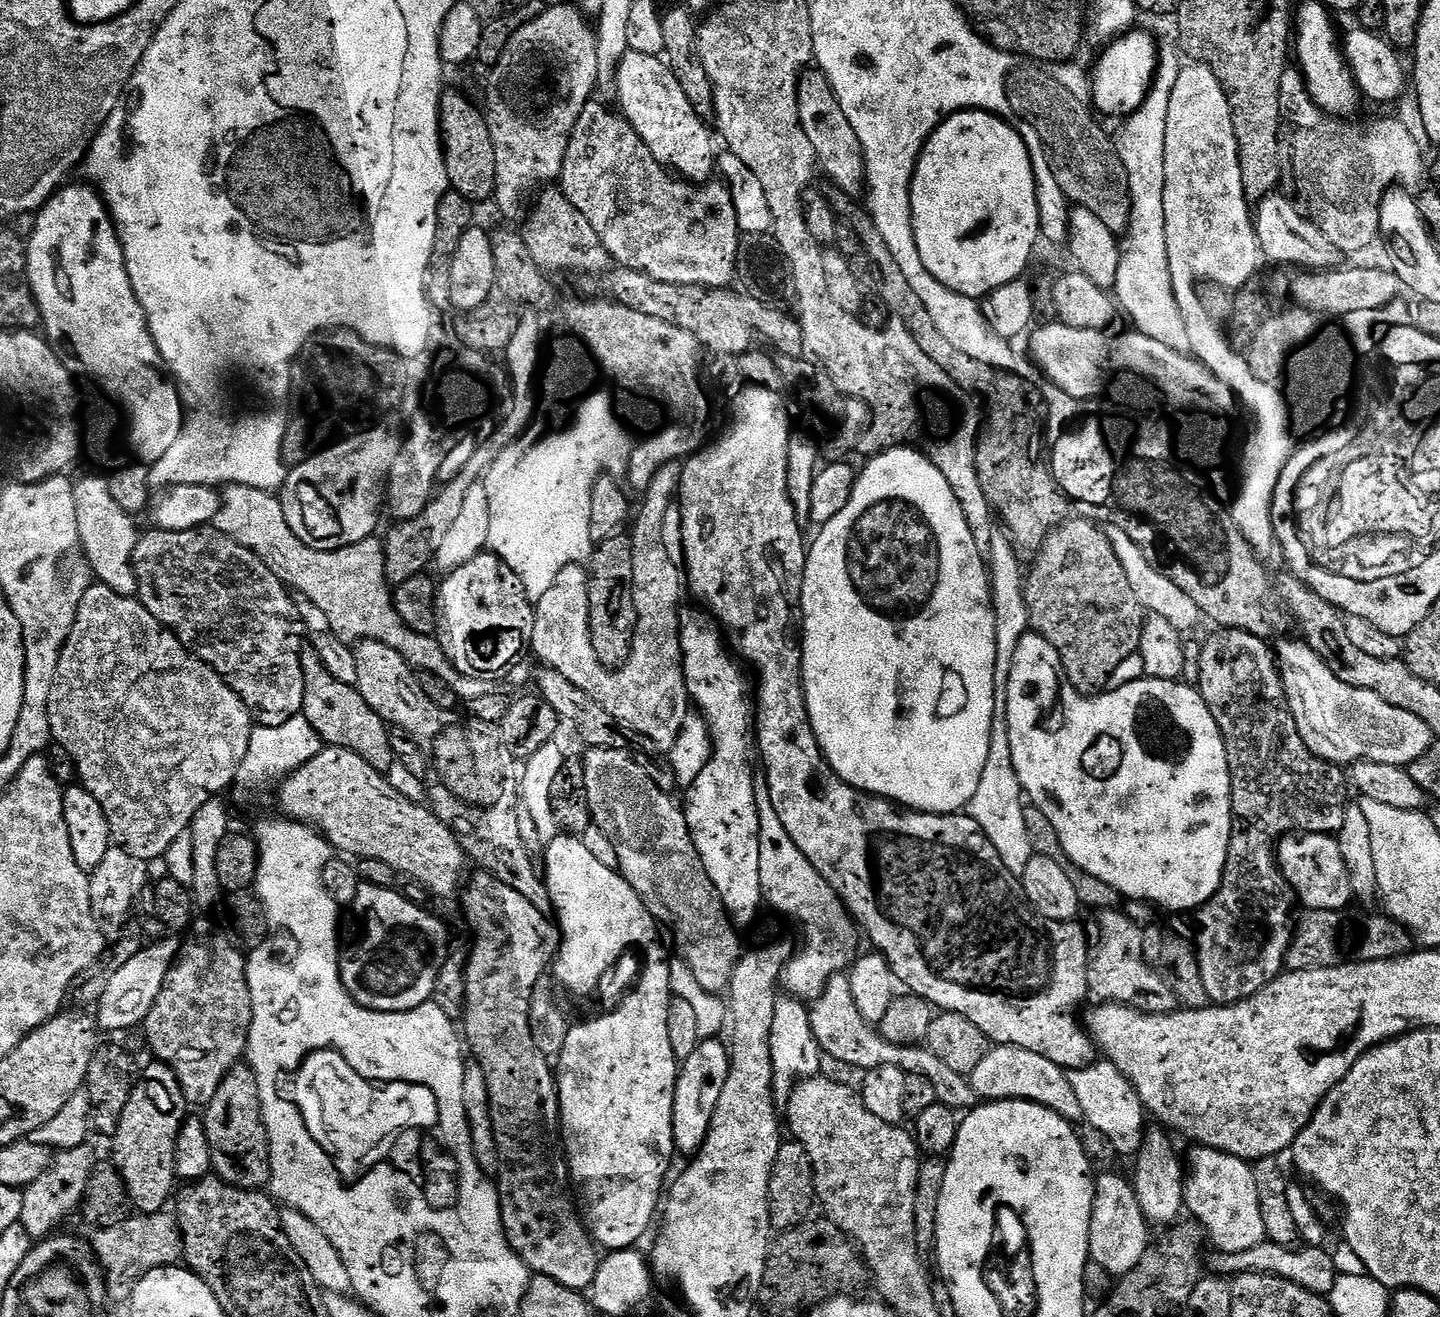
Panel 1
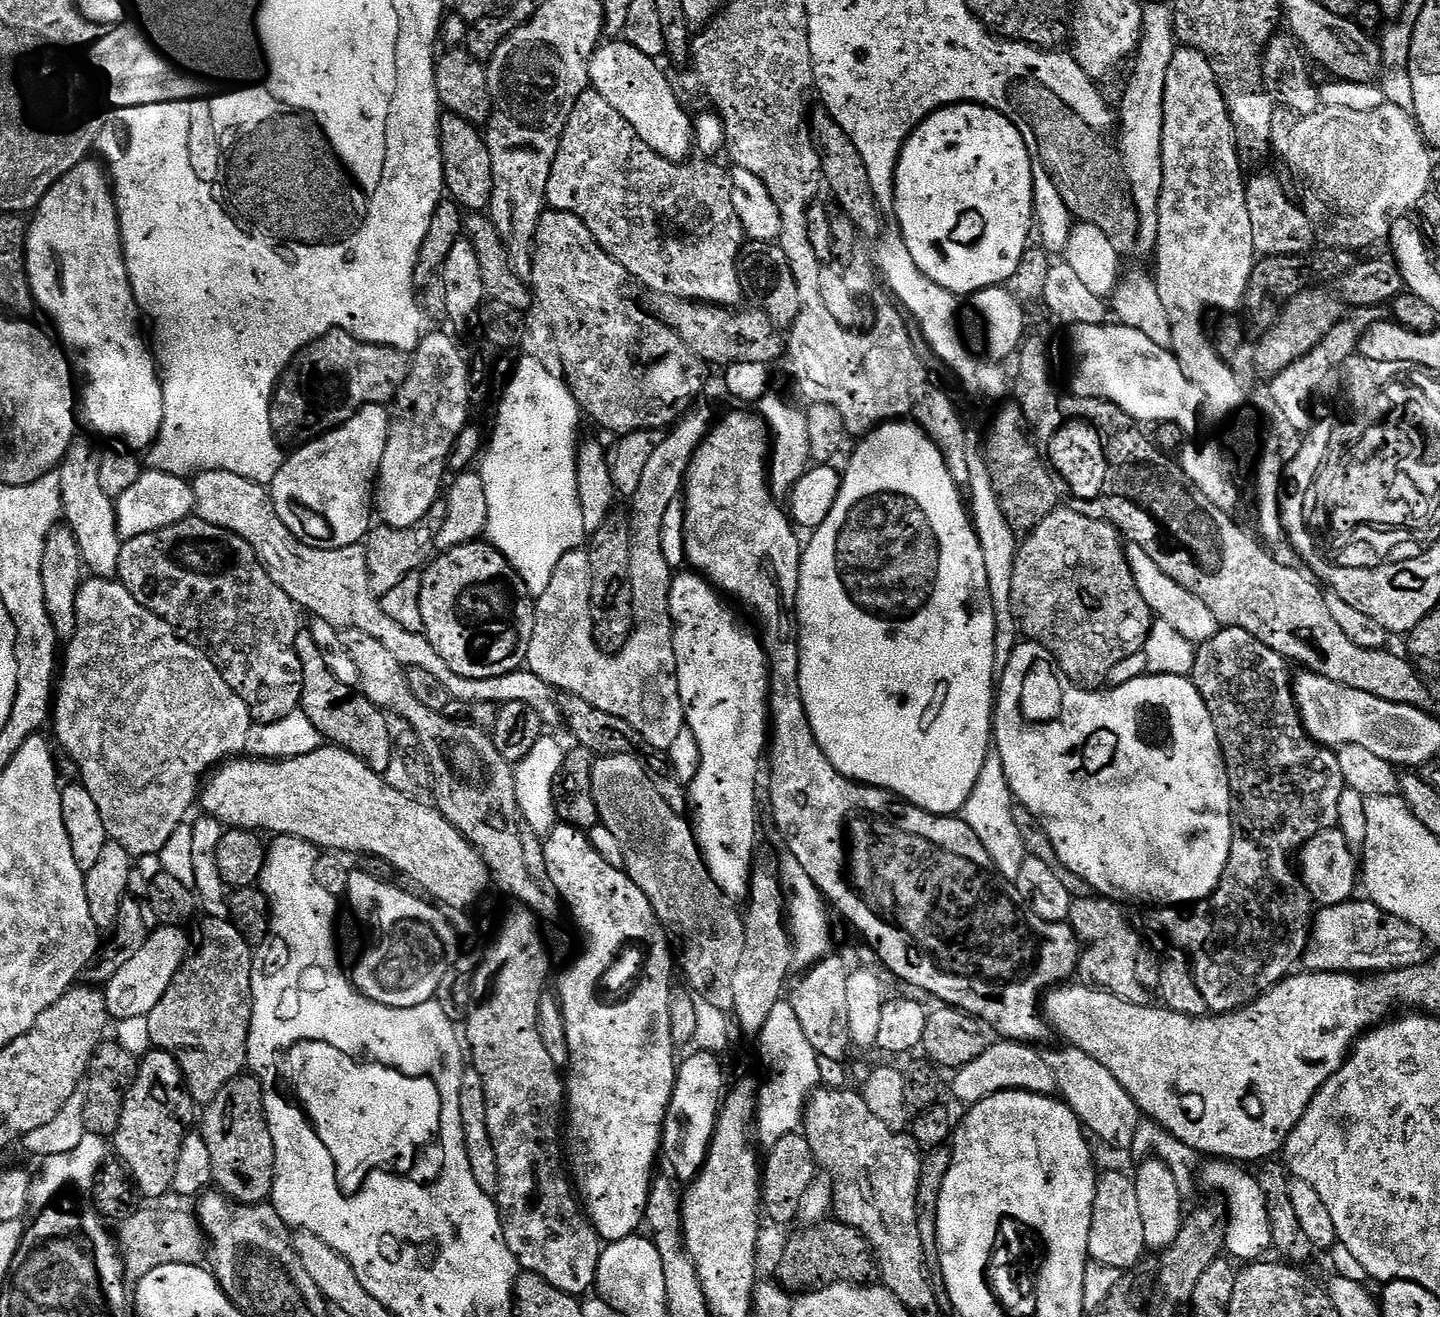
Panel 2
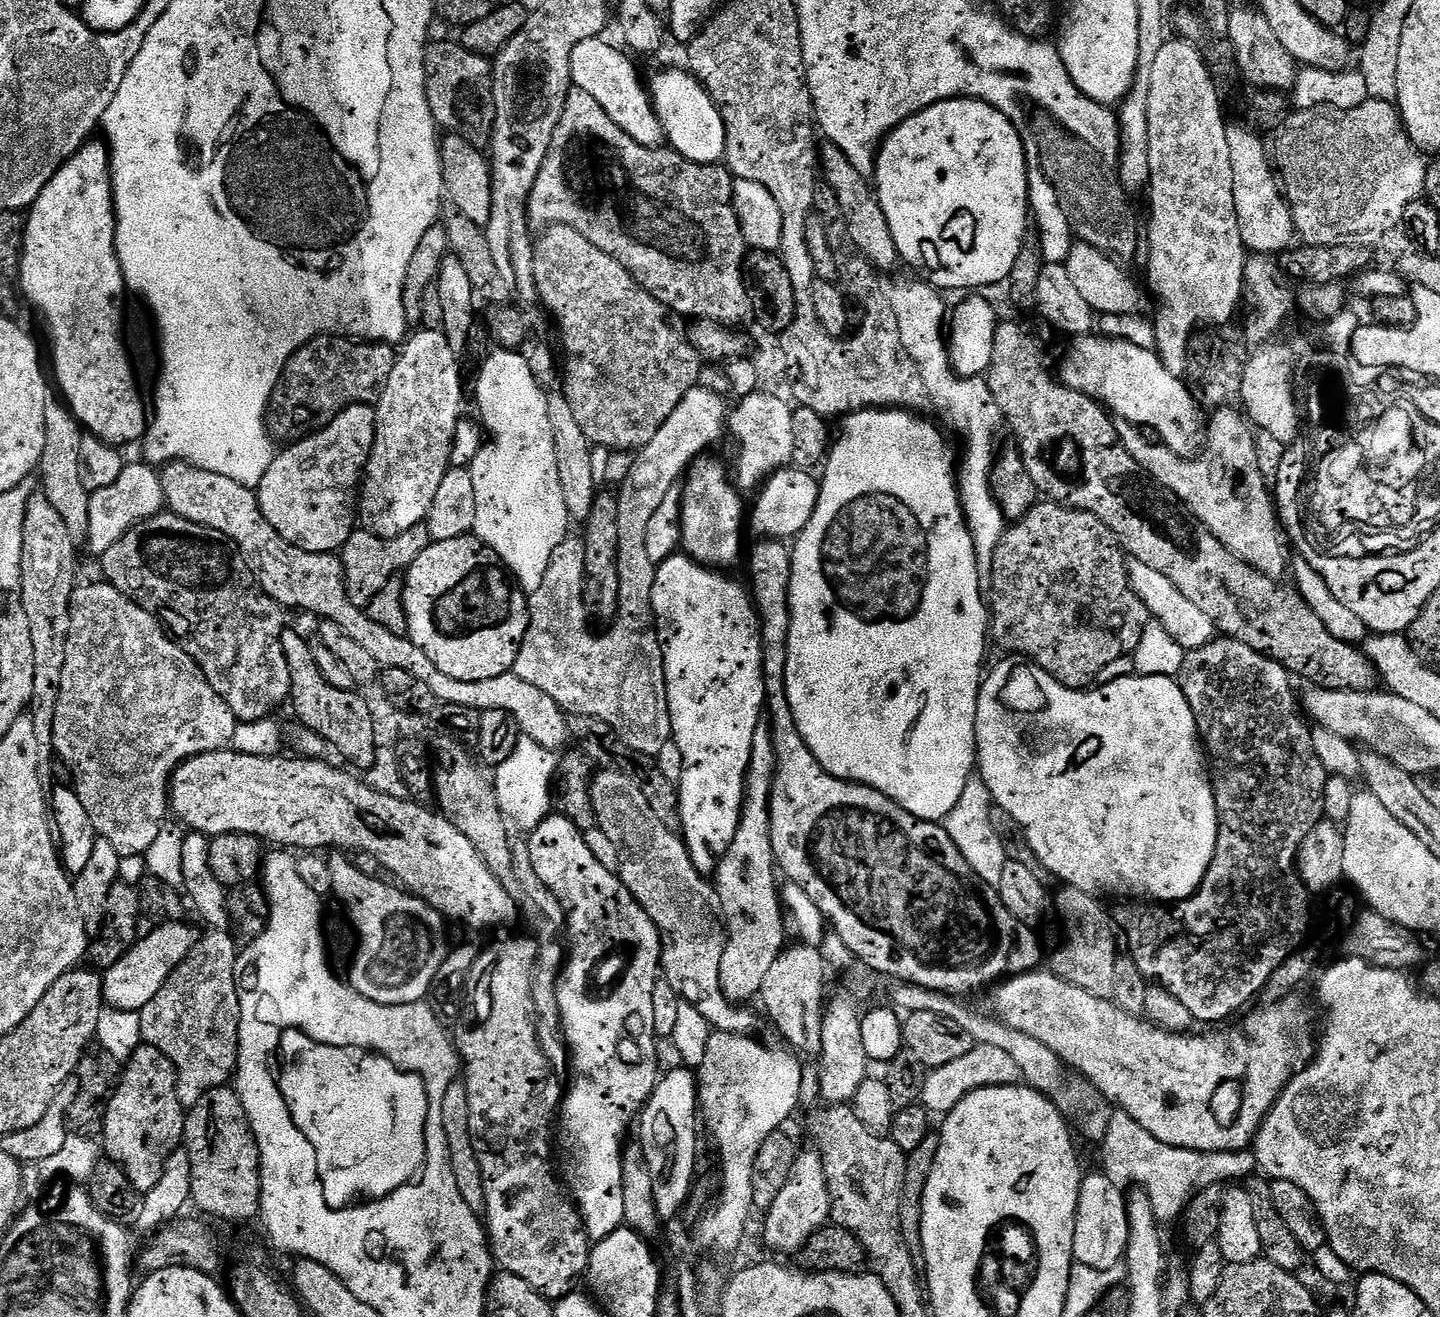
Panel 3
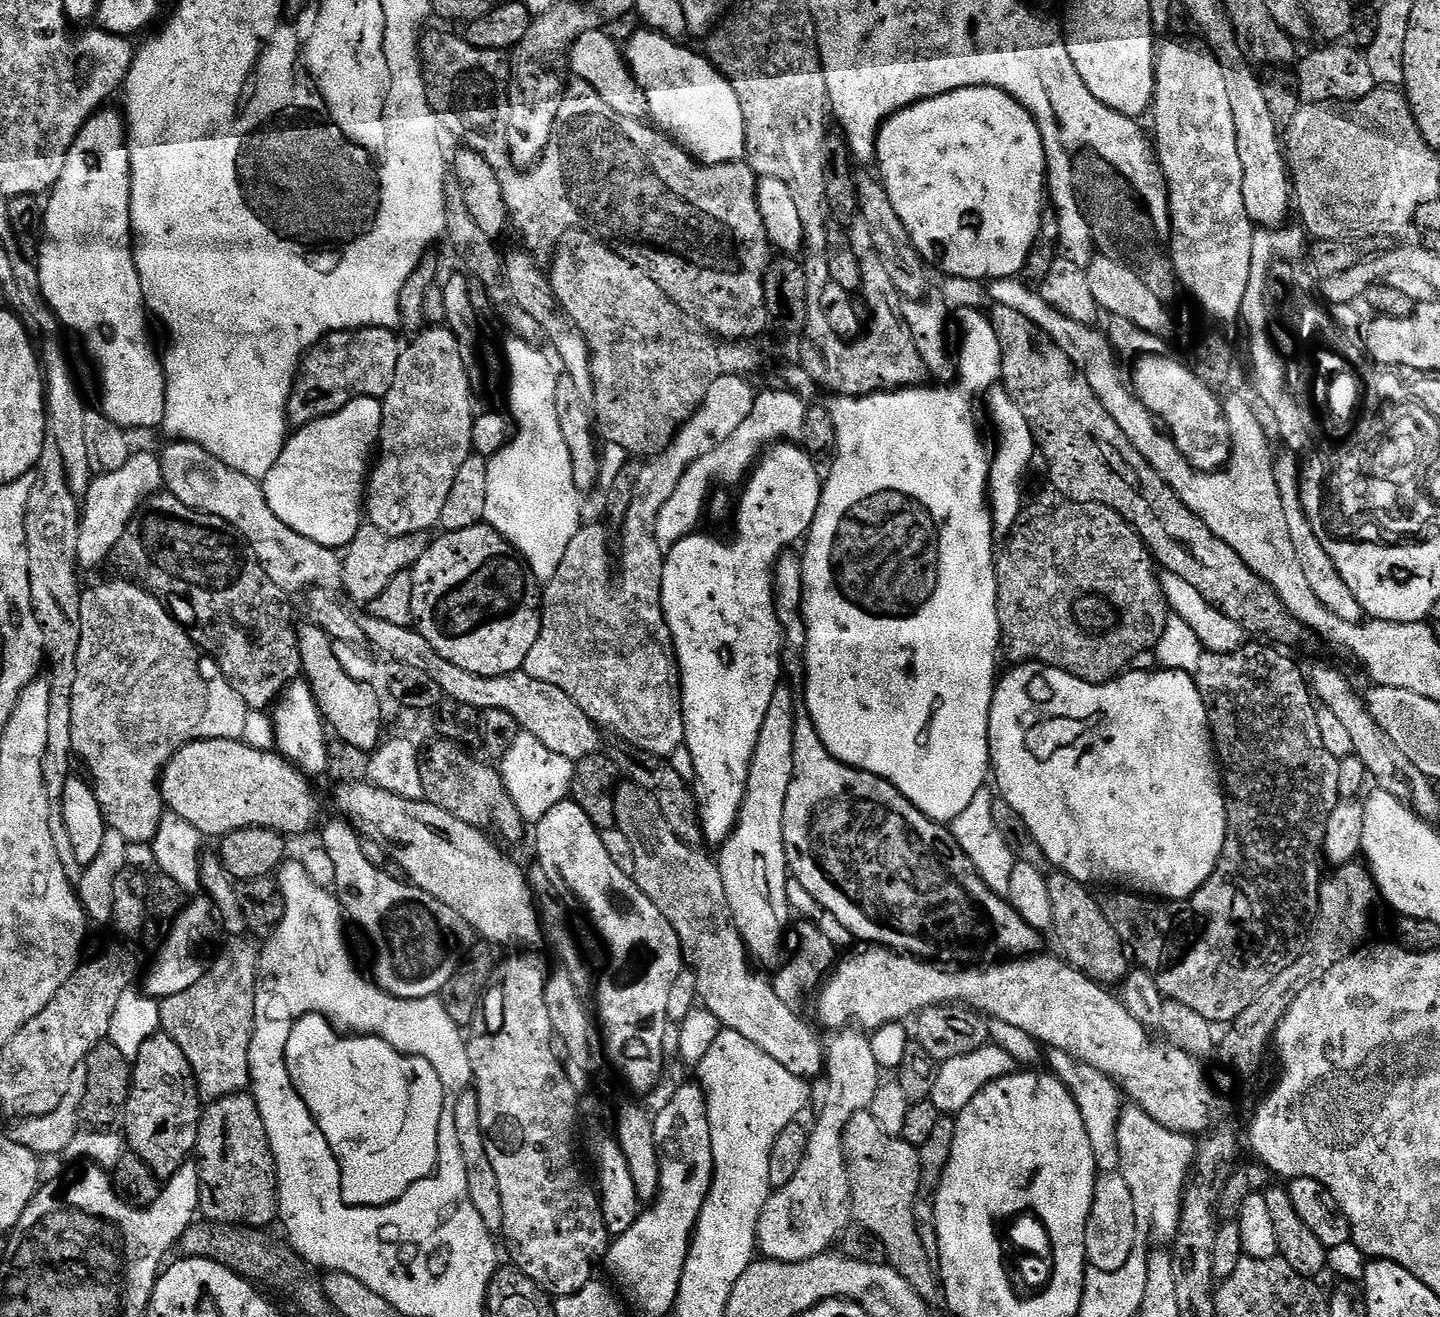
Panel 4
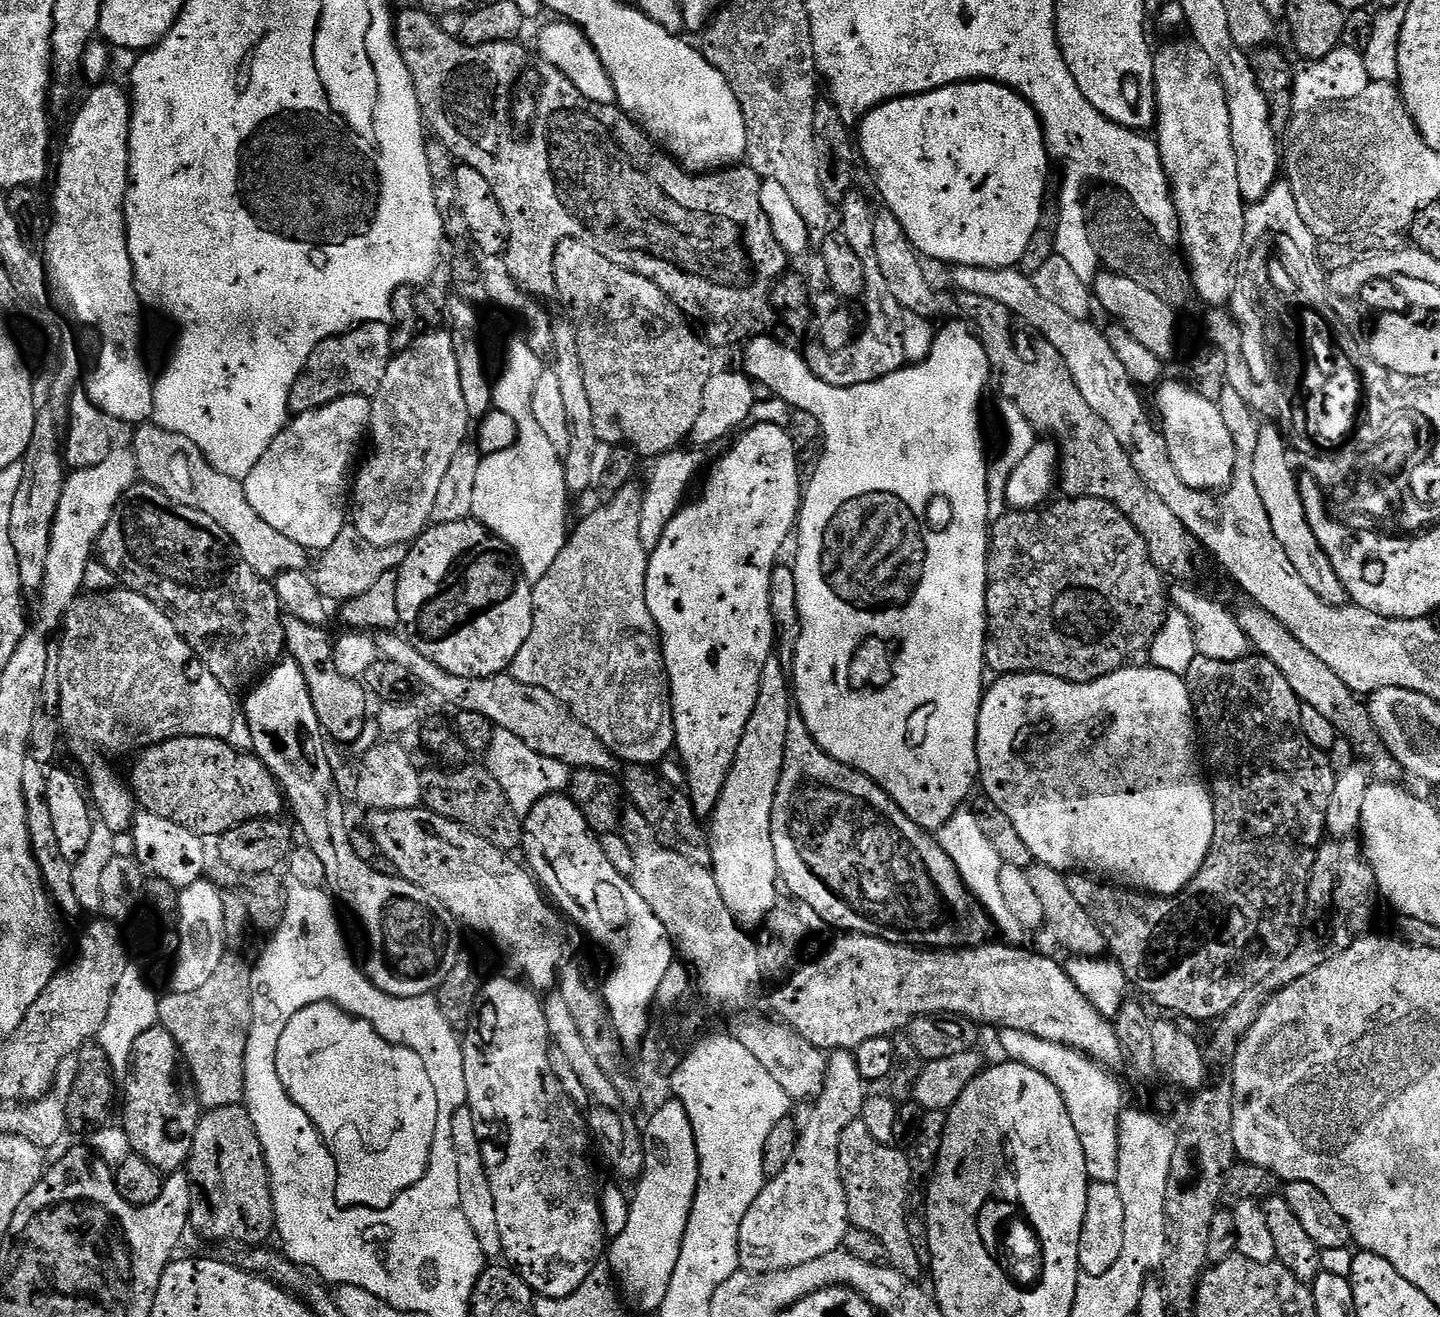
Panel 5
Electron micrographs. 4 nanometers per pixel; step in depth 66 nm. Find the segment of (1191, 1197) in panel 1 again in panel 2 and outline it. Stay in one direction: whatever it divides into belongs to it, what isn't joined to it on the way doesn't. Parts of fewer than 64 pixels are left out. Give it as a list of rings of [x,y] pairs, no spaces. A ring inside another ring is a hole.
[[[1215,1159],[1209,1161],[1202,1170],[1201,1181],[1212,1190],[1213,1193],[1222,1195],[1226,1207],[1228,1207],[1226,1236],[1224,1247],[1227,1255],[1230,1254],[1240,1262],[1254,1262],[1261,1259],[1262,1254],[1272,1248],[1272,1232],[1270,1232],[1270,1220],[1266,1208],[1266,1198],[1255,1178],[1255,1175],[1240,1170],[1235,1163]]]

